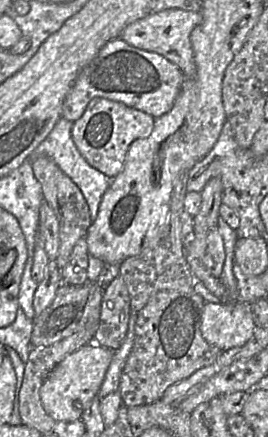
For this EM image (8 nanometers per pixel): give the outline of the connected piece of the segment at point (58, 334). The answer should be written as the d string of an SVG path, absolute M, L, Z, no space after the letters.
M91 281L80 286L62 284L51 305L33 318L33 330L30 338L32 349L51 346L85 327L99 327L101 304L106 286Z

